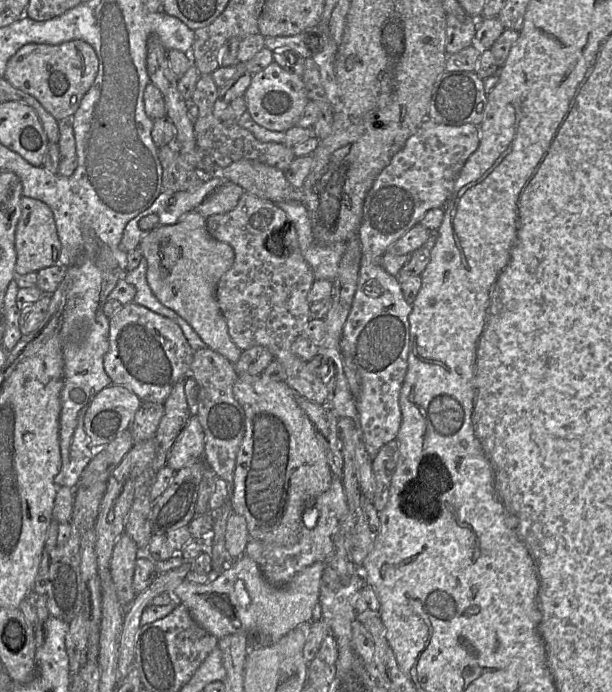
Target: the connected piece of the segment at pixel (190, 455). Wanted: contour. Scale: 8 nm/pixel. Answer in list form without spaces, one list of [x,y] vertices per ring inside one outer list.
[[[192,413],[171,447],[167,465],[177,472],[203,460],[205,433],[196,413]]]

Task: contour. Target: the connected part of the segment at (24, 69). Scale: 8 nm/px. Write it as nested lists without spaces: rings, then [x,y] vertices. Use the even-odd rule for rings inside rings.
[[[83,40],[61,44],[30,43],[7,62],[4,79],[34,97],[58,122],[70,121],[97,76],[99,62],[93,47]]]

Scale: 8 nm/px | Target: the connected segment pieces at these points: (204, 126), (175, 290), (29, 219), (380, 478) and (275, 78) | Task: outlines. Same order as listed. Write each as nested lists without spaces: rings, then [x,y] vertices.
[[[211,74],[199,75],[191,98],[191,102],[198,107],[198,117],[194,121],[197,146],[211,156],[219,170],[234,162],[251,159],[284,171],[295,158],[292,148],[279,142],[262,142],[236,120],[220,120],[215,117],[213,109],[218,99],[218,88]]]
[[[191,211],[173,225],[152,230],[142,238],[138,249],[148,264],[147,282],[160,303],[186,320],[207,347],[236,364],[242,351],[229,336],[226,319],[216,298],[220,278],[233,265],[233,248],[214,239],[207,230],[206,218]]]
[[[22,196],[21,215],[16,226],[15,250],[16,274],[27,274],[55,265],[59,261],[62,245],[58,237],[54,215],[50,207],[41,200]]]
[[[395,439],[385,444],[372,460],[372,468],[376,480],[376,490],[373,498],[374,507],[382,511],[390,496],[390,486],[393,473],[399,457],[399,443]]]
[[[274,61],[252,75],[244,98],[247,111],[257,124],[271,131],[283,132],[295,126],[309,101],[302,77],[282,68]]]

